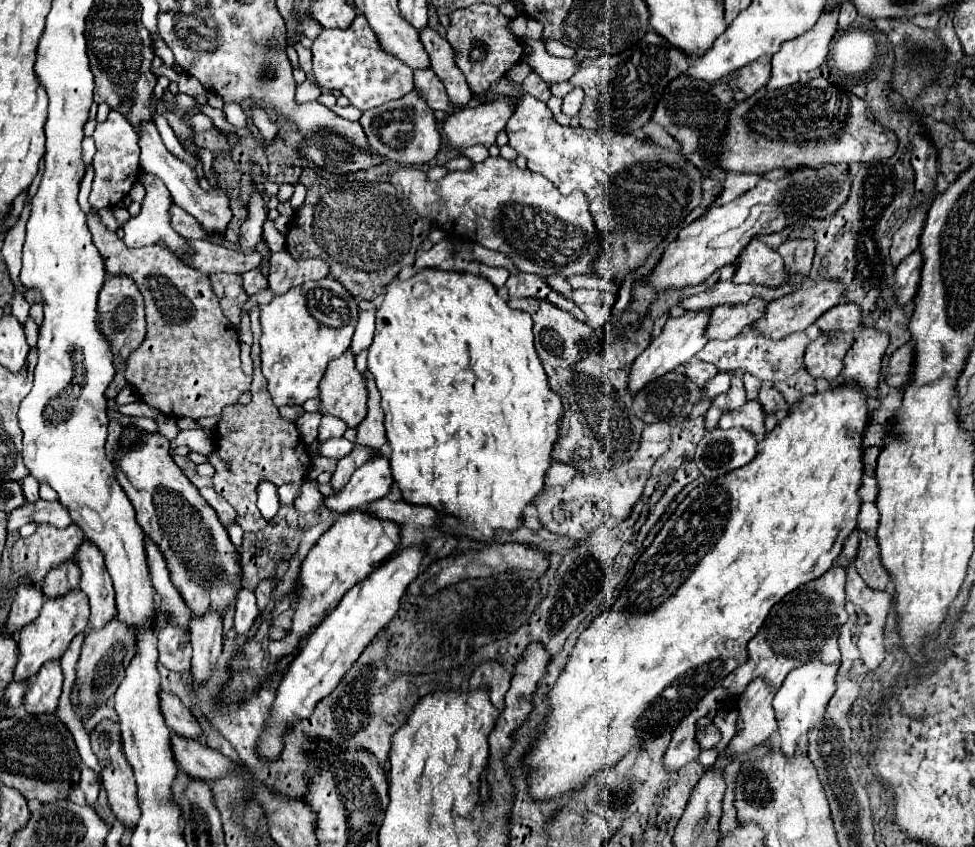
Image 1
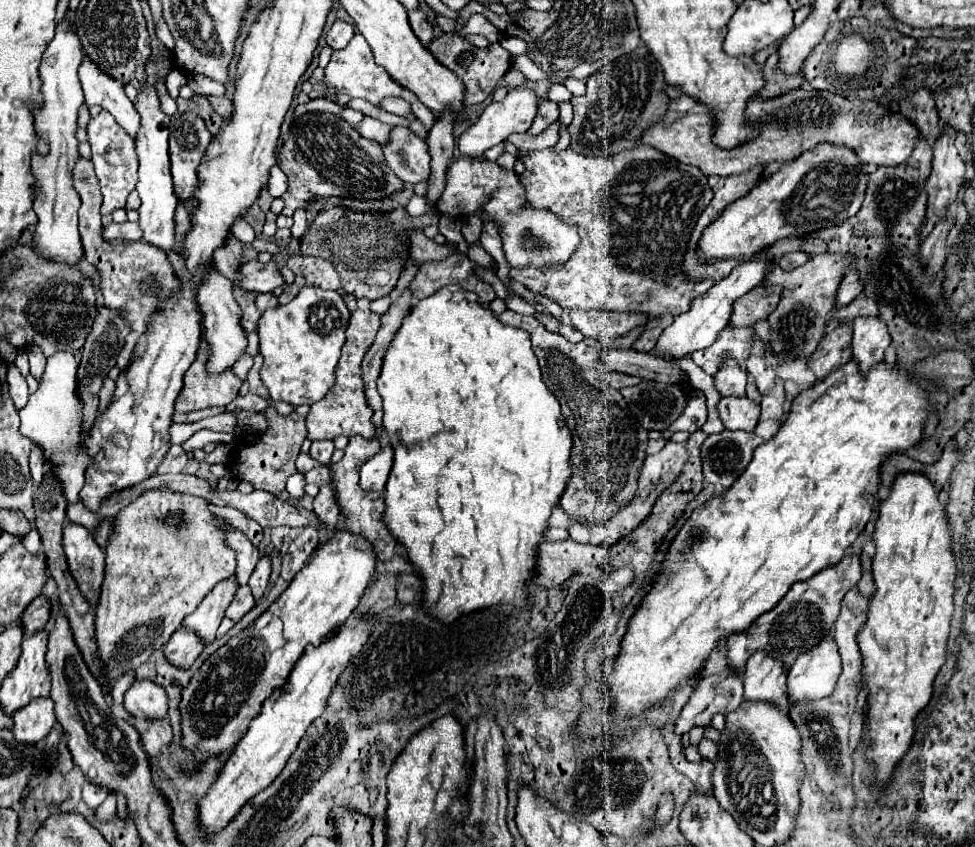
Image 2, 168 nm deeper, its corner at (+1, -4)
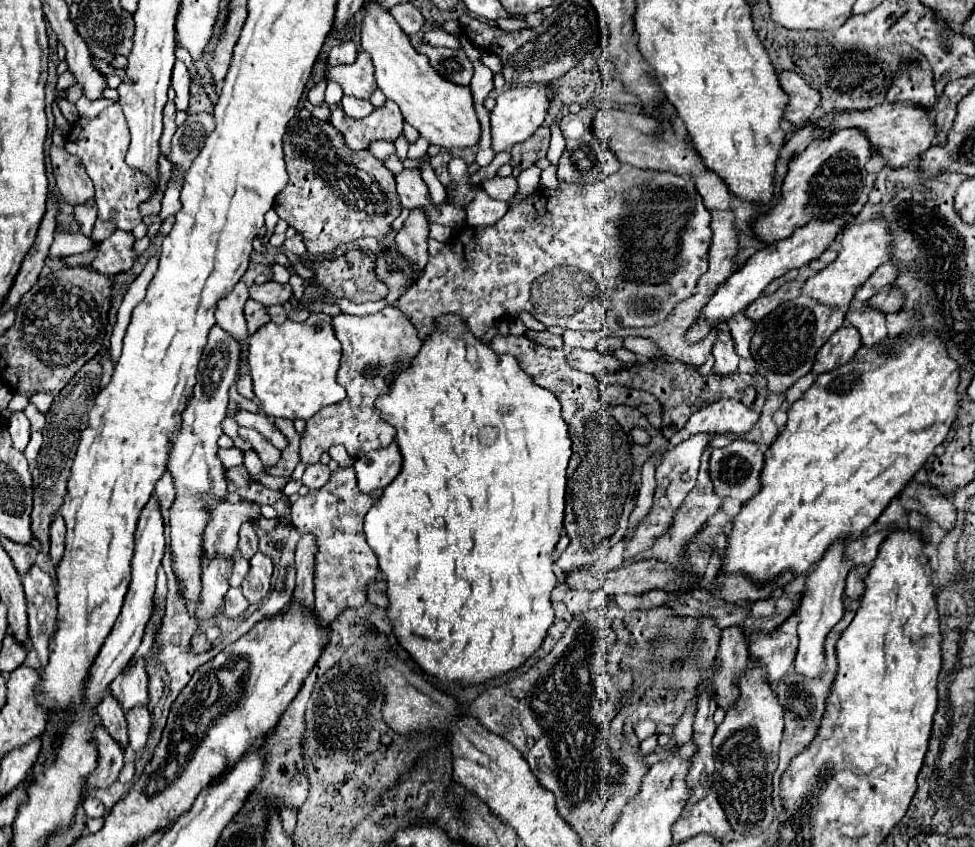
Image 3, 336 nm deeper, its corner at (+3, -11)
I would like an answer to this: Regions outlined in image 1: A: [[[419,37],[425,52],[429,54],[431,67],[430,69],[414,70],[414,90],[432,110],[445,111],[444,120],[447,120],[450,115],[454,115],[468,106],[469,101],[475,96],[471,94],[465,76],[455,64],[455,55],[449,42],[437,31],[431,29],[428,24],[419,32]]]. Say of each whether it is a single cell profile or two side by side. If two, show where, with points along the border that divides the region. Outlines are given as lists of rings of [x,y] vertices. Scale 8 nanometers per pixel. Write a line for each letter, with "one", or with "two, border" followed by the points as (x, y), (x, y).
A: two, border (430, 67), (443, 86), (448, 98), (449, 107), (445, 111)

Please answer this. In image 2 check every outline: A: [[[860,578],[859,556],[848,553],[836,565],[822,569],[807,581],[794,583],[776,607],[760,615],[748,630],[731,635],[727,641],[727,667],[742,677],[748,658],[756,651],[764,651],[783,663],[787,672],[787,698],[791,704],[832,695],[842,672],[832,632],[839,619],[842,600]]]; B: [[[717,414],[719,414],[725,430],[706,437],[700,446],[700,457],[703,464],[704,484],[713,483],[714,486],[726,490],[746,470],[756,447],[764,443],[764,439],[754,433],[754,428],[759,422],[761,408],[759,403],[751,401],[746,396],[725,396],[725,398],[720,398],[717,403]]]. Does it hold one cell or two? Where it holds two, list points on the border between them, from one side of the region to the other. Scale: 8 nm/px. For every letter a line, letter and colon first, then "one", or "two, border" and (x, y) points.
A: two, border (831, 633), (809, 650), (804, 651), (791, 664), (788, 672)
B: two, border (725, 430), (741, 429), (753, 432)

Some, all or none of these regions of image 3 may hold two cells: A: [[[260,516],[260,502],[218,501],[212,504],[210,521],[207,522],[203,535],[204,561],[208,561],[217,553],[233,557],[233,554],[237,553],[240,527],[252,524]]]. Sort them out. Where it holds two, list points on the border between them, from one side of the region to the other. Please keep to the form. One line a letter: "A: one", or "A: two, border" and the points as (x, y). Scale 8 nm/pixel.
A: one

